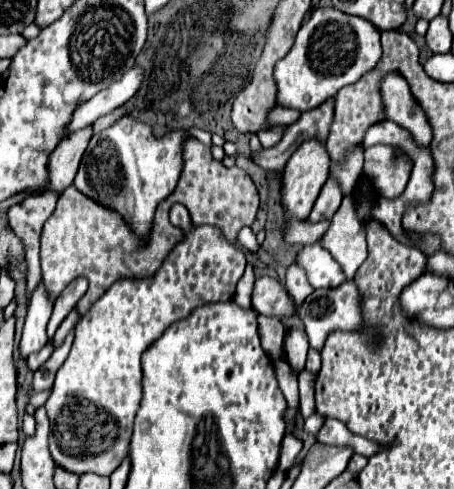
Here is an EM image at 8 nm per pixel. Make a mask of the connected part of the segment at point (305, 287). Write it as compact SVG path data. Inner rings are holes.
M293 264L287 270L287 292L291 294L295 306L301 306L301 302L313 292L313 286L307 280L305 270L301 270L301 266Z

